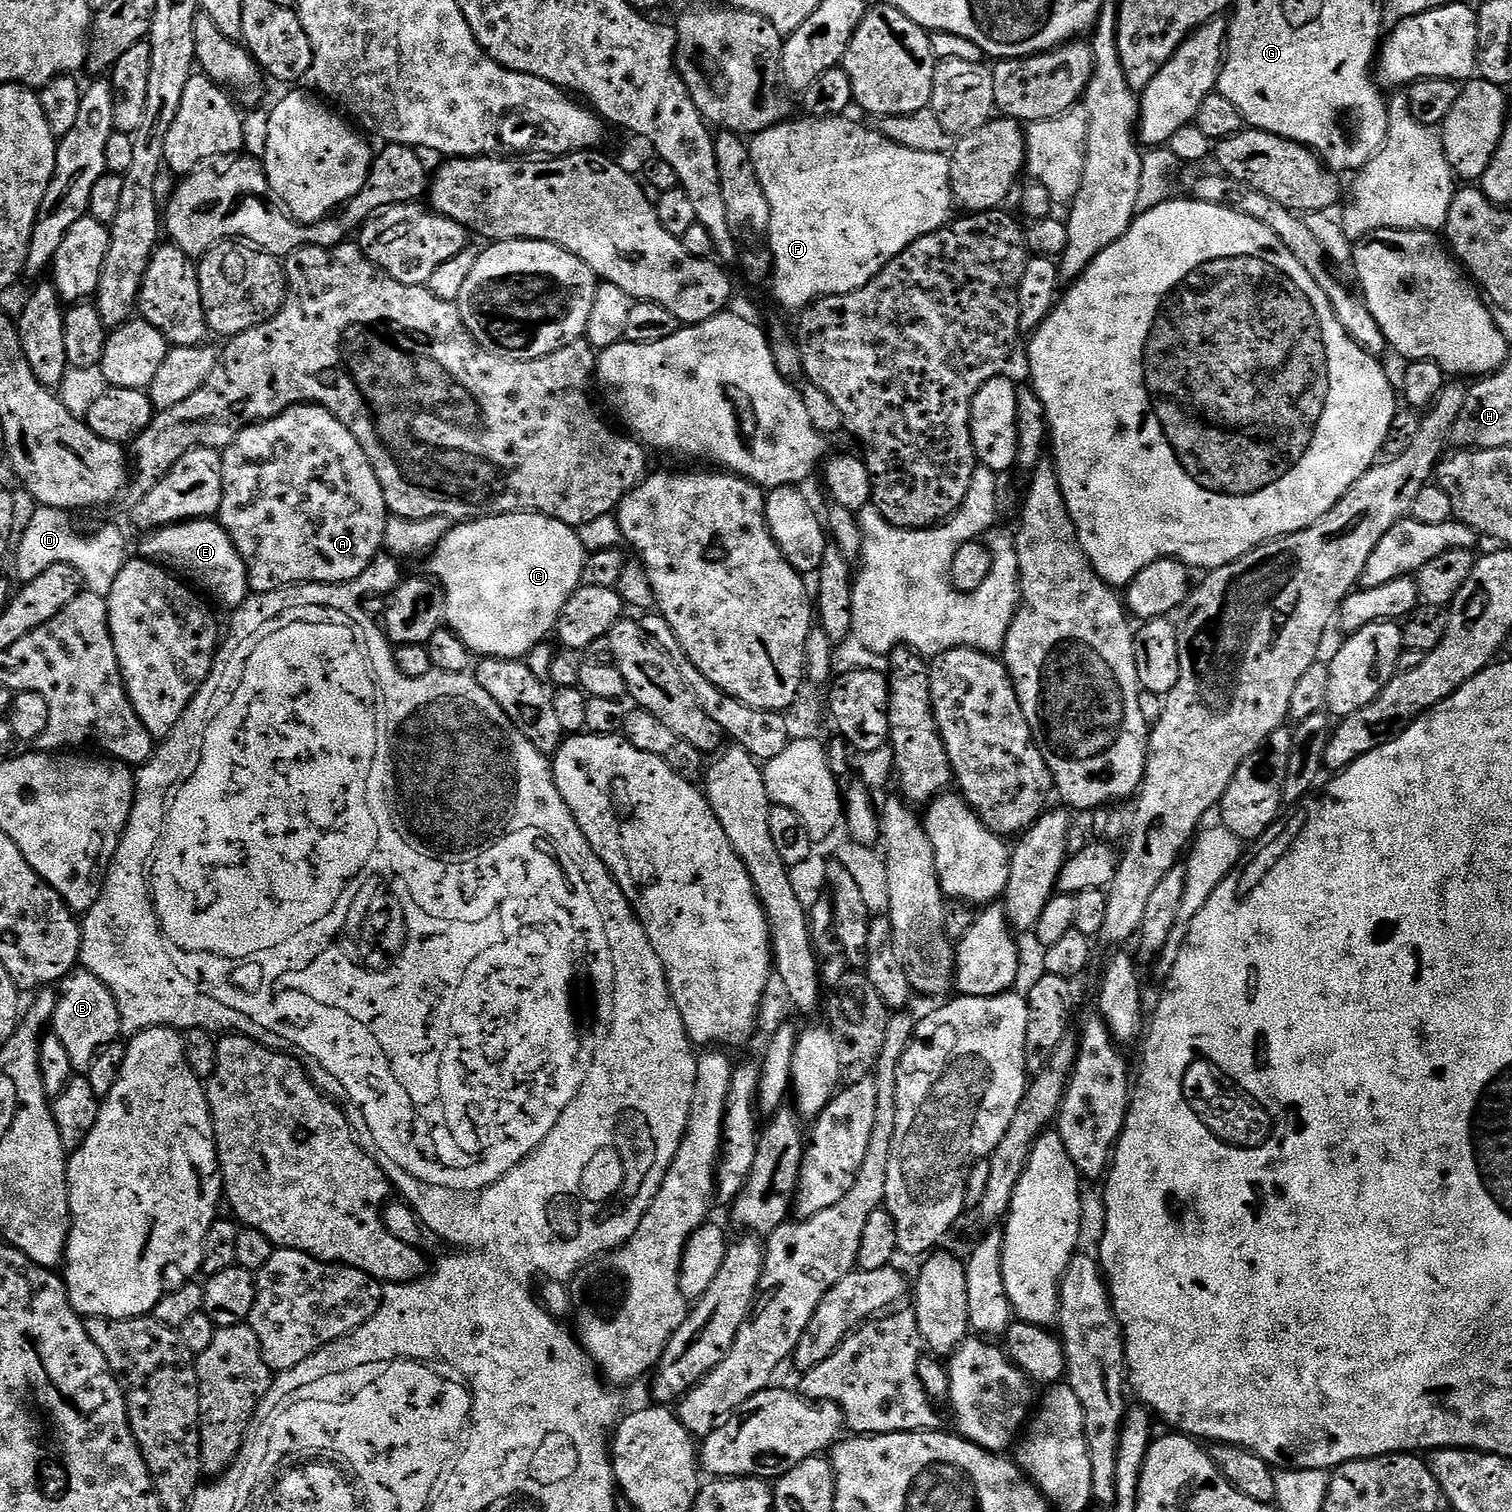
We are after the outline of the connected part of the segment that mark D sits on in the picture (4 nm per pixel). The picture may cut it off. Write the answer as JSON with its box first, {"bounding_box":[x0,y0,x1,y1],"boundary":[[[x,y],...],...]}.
{"bounding_box":[13,505,128,598],"boundary":[[[44,505],[36,508],[26,533],[19,540],[13,553],[19,583],[33,581],[50,566],[70,565],[78,570],[81,583],[88,592],[106,598],[128,559],[126,538],[116,526],[104,526],[92,534],[80,534],[74,530],[68,516],[69,513],[63,509]]]}

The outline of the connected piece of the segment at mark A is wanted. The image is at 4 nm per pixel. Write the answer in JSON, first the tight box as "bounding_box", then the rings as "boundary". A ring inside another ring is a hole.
{"bounding_box":[218,404,389,594],"boundary":[[[297,404],[274,418],[251,424],[250,427],[243,428],[228,448],[223,449],[222,506],[218,513],[218,523],[226,530],[230,542],[234,542],[248,571],[248,587],[253,593],[267,594],[279,588],[290,588],[293,584],[348,584],[358,578],[358,574],[362,574],[366,566],[370,566],[375,556],[381,555],[389,517],[378,474],[374,474],[374,466],[370,466],[370,458],[366,458],[366,450],[358,446],[358,438],[354,438],[354,434],[350,434],[350,430],[346,430],[346,426],[342,426],[342,422],[334,418],[334,414],[318,404]]]}

